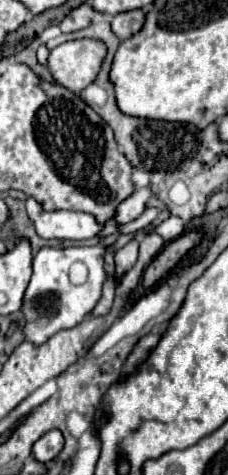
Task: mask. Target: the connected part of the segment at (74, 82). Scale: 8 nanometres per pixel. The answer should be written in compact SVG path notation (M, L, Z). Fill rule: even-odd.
M73 40L49 52L47 68L55 84L79 92L95 80L103 56L105 46L99 40Z

